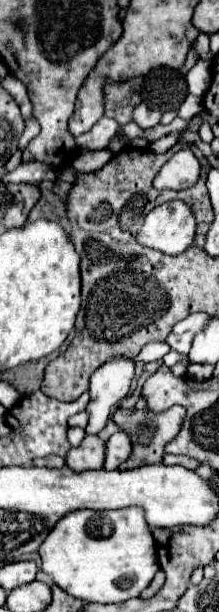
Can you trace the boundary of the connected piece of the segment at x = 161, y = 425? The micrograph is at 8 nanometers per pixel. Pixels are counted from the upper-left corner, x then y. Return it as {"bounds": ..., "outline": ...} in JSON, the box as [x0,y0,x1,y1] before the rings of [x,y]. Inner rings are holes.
{"bounds":[114,406,184,470],"outline":[[[174,406],[162,414],[154,414],[154,412],[146,412],[146,410],[126,410],[126,408],[118,408],[114,412],[114,422],[130,434],[132,438],[132,454],[130,458],[120,466],[120,470],[132,470],[144,464],[158,464],[164,456],[164,446],[178,434],[178,428],[182,424],[182,416],[184,416],[184,408],[182,406]]]}

